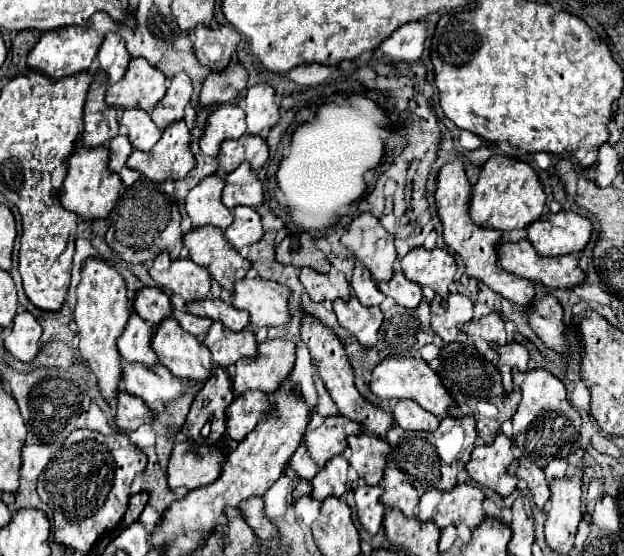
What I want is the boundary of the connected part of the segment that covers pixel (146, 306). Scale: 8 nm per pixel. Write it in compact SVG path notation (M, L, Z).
M141 287L131 303L131 311L153 325L157 325L165 315L171 315L169 307L169 297L155 287Z

